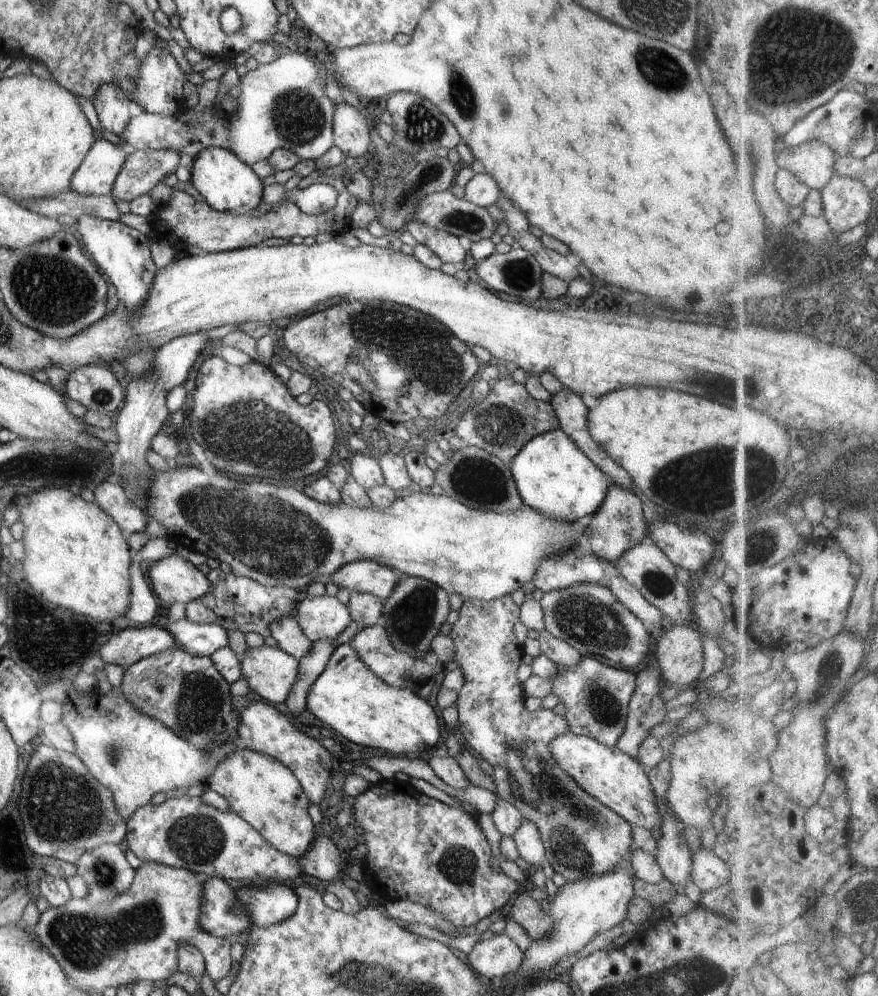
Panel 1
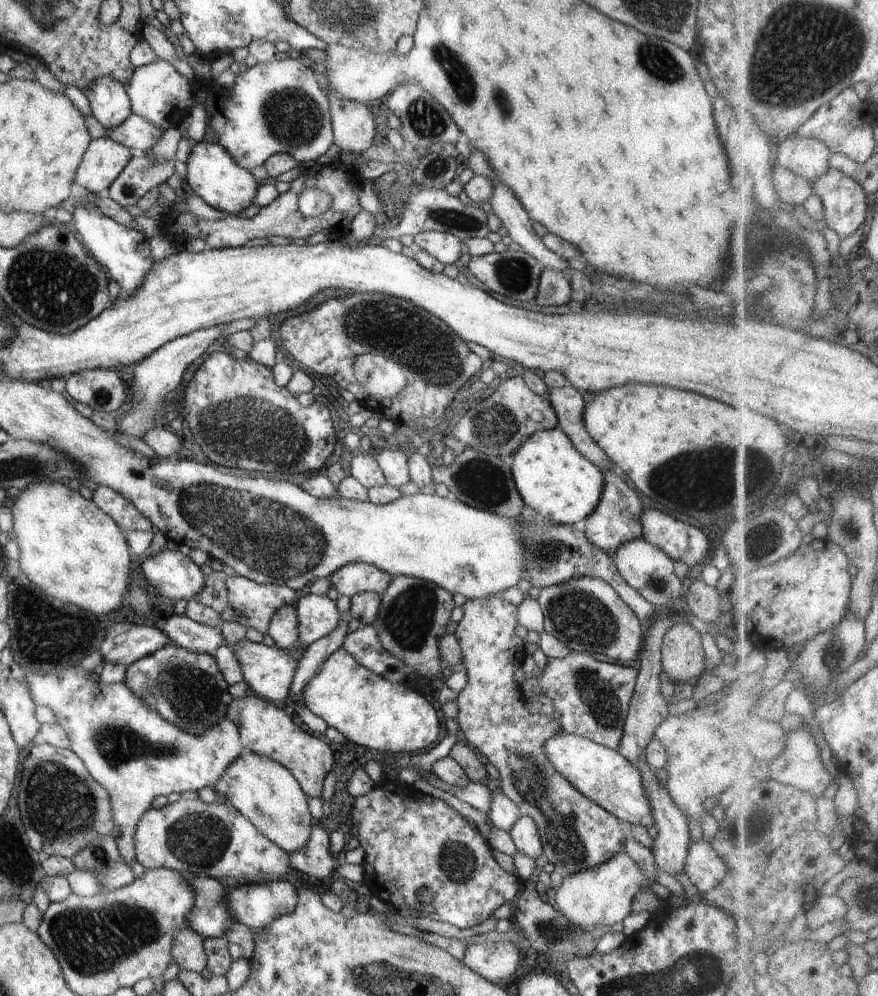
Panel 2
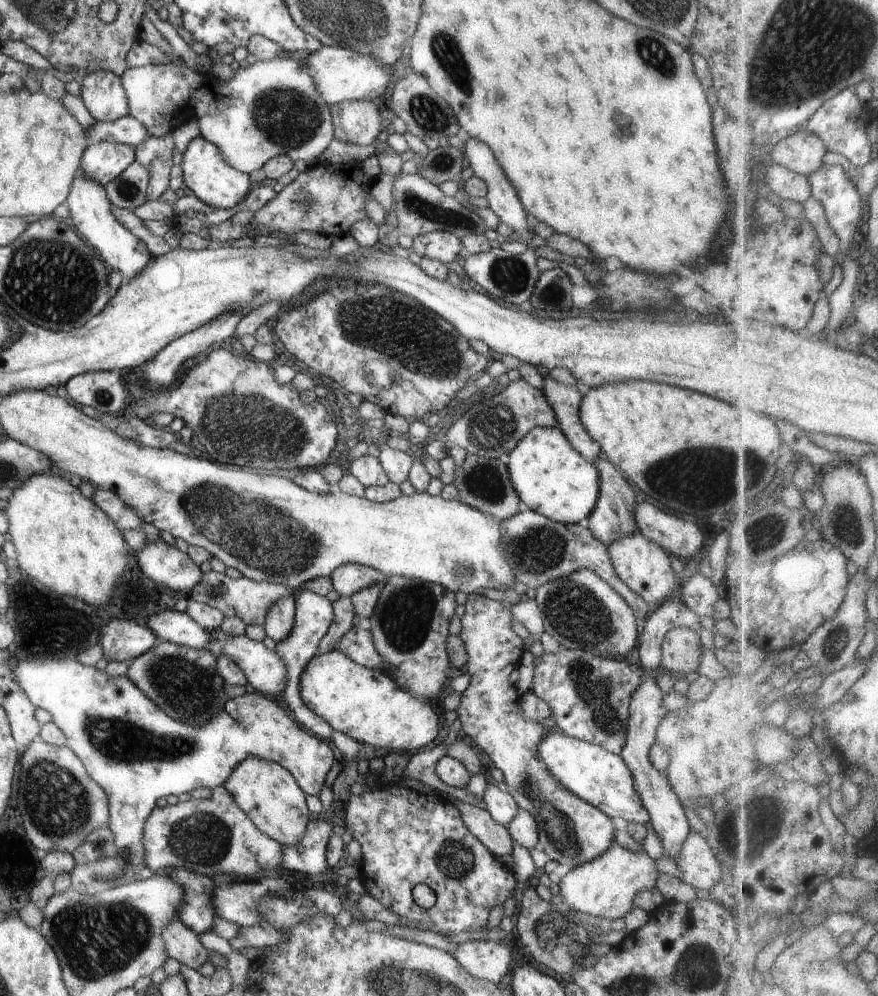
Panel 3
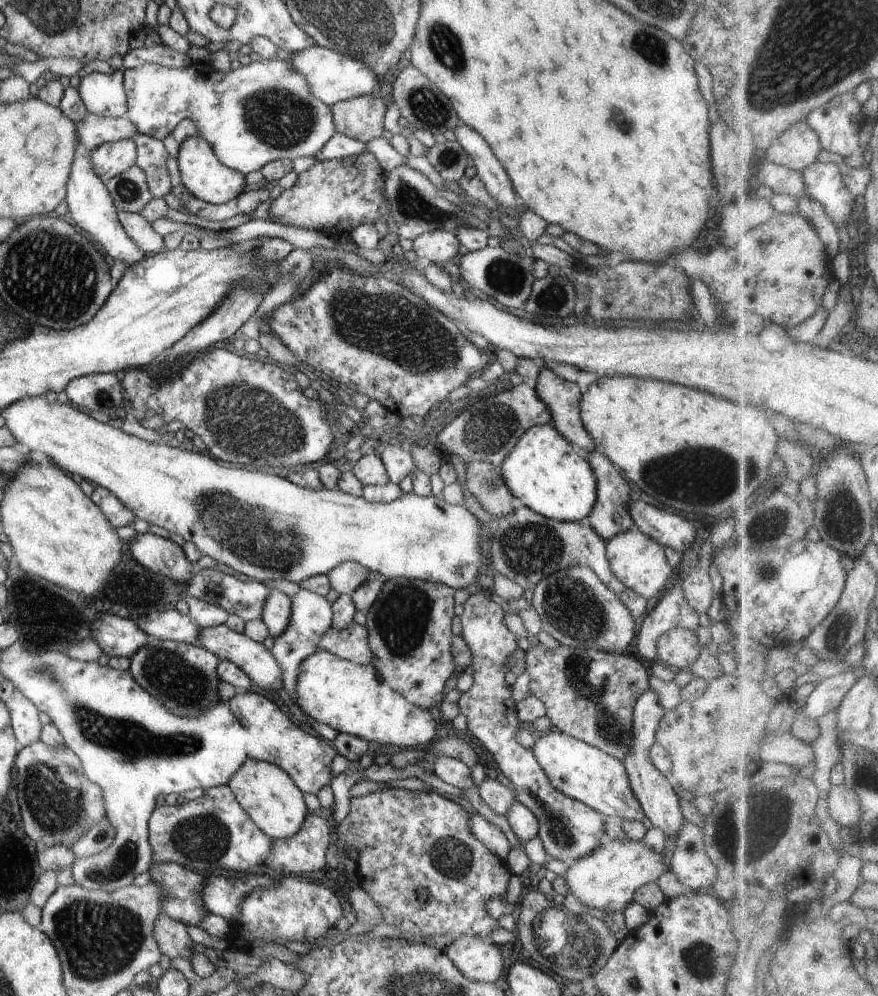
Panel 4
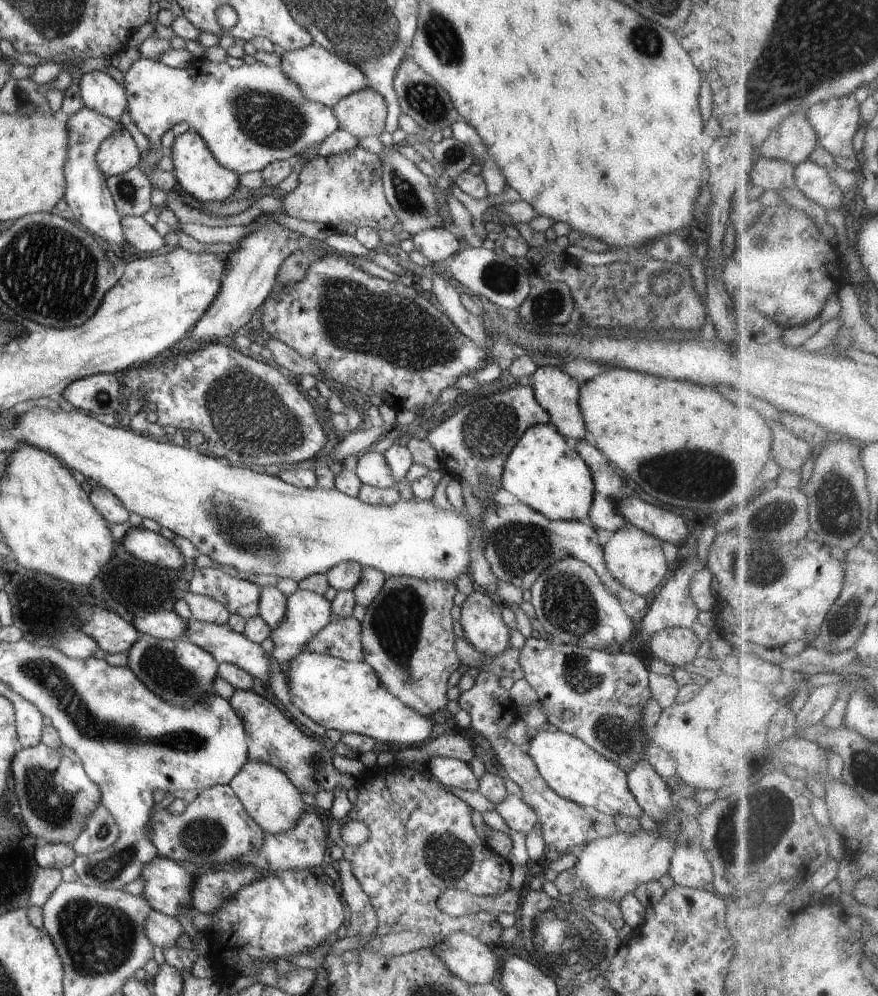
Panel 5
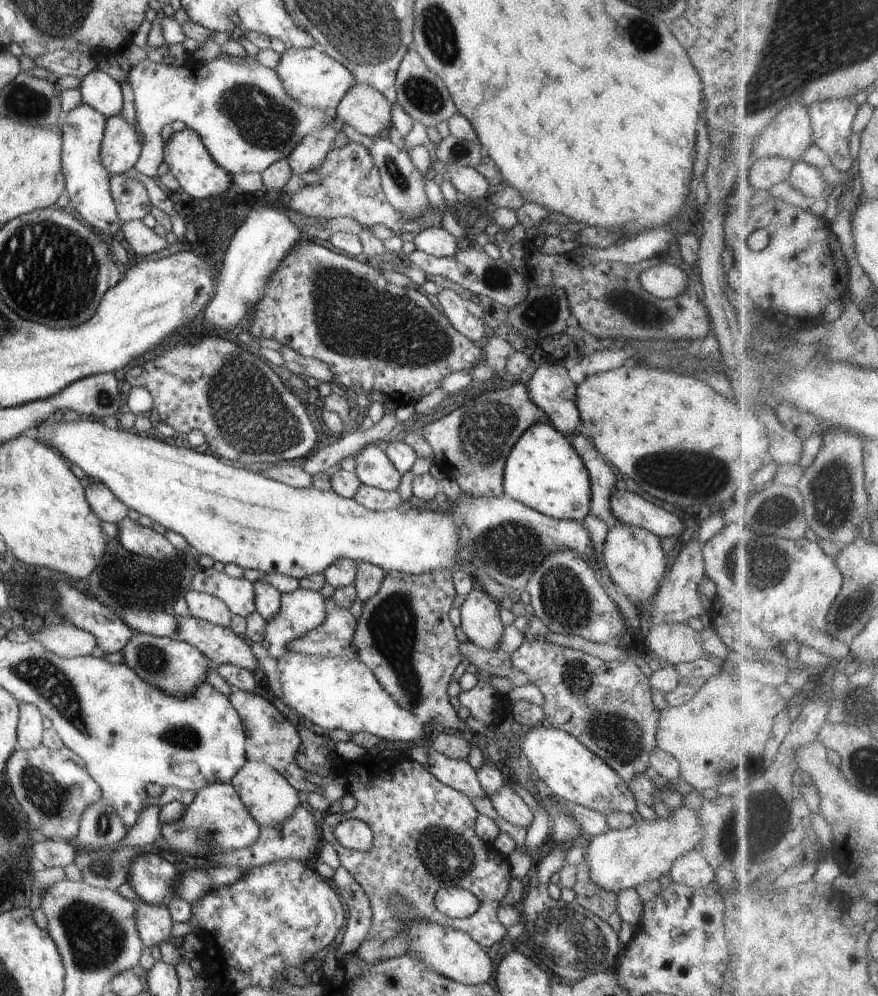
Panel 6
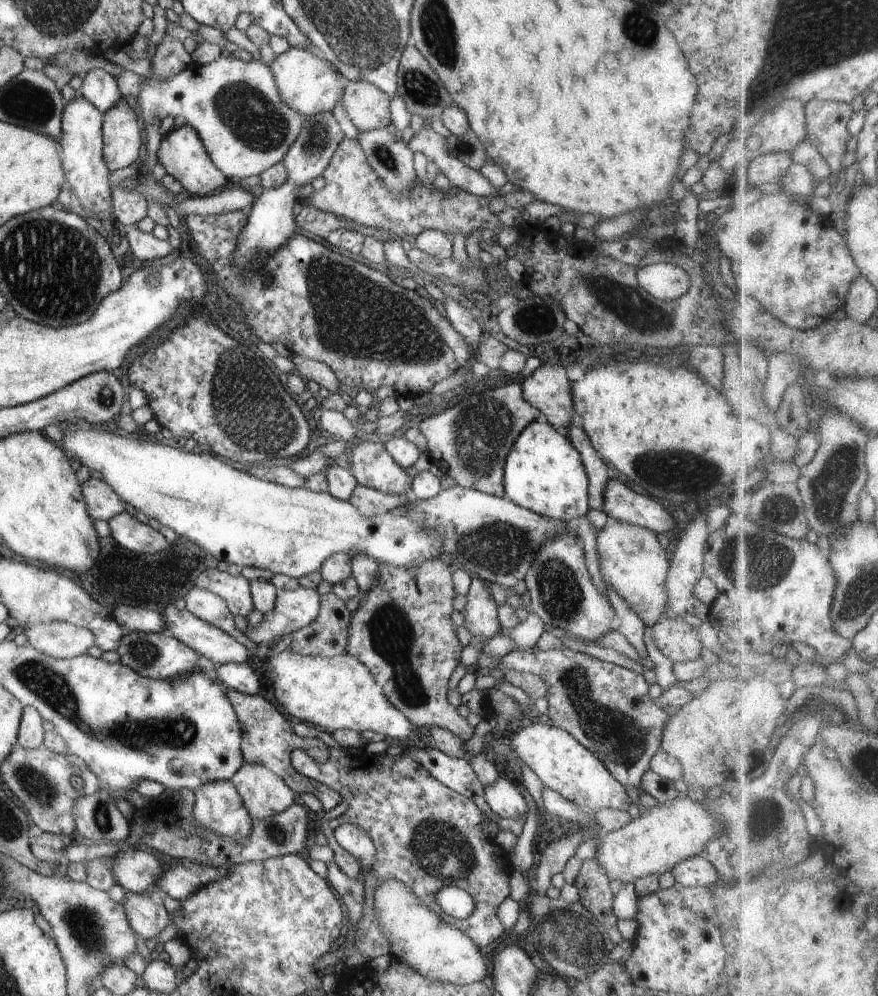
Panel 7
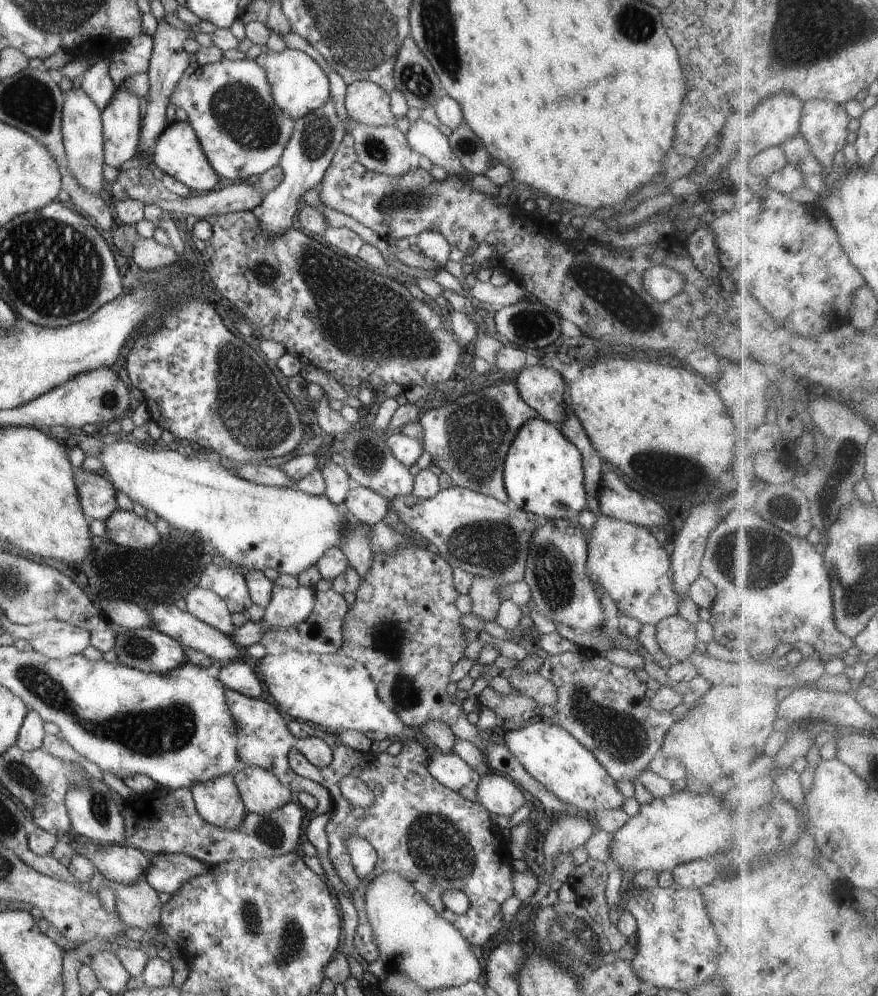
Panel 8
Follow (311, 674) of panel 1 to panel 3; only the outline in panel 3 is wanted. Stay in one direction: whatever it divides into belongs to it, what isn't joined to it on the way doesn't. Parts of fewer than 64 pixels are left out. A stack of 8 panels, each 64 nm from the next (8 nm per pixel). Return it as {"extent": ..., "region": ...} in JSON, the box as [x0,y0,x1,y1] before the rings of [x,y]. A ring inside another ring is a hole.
{"extent":[315,597,356,656],"region":[[[340,597],[333,602],[333,611],[334,620],[332,620],[332,624],[330,624],[324,638],[319,642],[319,648],[316,649],[315,656],[334,649],[334,643],[353,627],[352,620],[354,620],[356,614],[350,597]]]}

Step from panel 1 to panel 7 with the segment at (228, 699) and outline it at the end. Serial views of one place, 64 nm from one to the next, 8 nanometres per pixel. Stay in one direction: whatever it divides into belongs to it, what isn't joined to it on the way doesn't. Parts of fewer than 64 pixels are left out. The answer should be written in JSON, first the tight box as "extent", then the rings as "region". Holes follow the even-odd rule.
{"extent":[115,631,200,679],"region":[[[130,631],[122,636],[115,651],[119,654],[119,662],[124,666],[135,670],[139,675],[153,679],[171,679],[185,672],[200,669],[196,665],[199,657],[197,652],[165,632]]]}

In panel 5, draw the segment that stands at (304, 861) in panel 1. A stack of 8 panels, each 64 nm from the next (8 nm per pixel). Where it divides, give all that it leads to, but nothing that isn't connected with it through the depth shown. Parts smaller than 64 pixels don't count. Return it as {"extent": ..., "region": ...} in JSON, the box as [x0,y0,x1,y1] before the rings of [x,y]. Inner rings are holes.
{"extent":[241,809,330,871],"region":[[[308,809],[298,819],[298,824],[290,830],[270,834],[265,833],[264,842],[257,851],[241,858],[241,864],[252,865],[260,870],[277,871],[284,869],[314,870],[317,866],[324,866],[328,859],[330,842],[325,828],[325,822],[318,817],[315,809]]]}

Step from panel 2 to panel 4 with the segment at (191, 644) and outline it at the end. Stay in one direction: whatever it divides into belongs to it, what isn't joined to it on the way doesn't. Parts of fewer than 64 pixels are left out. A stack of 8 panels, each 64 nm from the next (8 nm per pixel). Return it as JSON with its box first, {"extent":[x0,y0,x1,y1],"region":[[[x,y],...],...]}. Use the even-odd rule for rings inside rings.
{"extent":[138,609,200,644],"region":[[[176,609],[142,616],[138,620],[138,628],[141,628],[150,638],[188,644],[196,644],[200,630],[189,615],[180,614]]]}

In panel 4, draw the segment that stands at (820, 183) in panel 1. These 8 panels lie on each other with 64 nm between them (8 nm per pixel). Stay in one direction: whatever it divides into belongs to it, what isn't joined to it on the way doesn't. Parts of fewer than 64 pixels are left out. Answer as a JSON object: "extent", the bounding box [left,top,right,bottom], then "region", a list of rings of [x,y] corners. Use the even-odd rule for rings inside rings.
{"extent":[763,118,824,172],"region":[[[806,118],[794,123],[763,154],[765,160],[804,172],[820,161],[824,148],[820,133]]]}

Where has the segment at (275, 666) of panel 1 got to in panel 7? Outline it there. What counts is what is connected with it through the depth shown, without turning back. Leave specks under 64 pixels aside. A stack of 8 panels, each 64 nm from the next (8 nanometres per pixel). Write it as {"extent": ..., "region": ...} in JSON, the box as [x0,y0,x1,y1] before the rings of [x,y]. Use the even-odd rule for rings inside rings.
{"extent":[160,606,250,665],"region":[[[166,606],[166,608],[160,610],[160,614],[164,614],[166,623],[164,632],[166,634],[179,640],[182,644],[185,644],[188,648],[197,652],[198,655],[209,658],[215,665],[223,665],[224,663],[247,663],[250,653],[244,645],[238,643],[222,629],[200,620],[200,618],[193,615],[189,610],[180,610],[177,606]]]}

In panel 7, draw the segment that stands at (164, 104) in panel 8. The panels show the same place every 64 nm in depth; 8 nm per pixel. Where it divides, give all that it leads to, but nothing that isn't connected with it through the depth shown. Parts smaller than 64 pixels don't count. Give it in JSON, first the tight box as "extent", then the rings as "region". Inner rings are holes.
{"extent":[151,29,193,77],"region":[[[168,29],[163,40],[156,46],[151,59],[151,72],[156,77],[172,77],[188,66],[193,66],[191,54],[180,40],[172,37]]]}

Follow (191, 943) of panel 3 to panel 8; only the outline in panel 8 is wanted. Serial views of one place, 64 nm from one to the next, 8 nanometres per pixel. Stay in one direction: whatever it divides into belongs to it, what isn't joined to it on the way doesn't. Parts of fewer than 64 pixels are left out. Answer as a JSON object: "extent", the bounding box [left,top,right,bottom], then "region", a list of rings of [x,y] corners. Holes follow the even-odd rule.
{"extent":[105,878,162,934],"region":[[[108,878],[105,880],[105,888],[114,891],[114,909],[128,927],[141,928],[147,934],[147,929],[151,926],[160,926],[162,903],[159,892],[152,888],[146,879],[124,884]]]}

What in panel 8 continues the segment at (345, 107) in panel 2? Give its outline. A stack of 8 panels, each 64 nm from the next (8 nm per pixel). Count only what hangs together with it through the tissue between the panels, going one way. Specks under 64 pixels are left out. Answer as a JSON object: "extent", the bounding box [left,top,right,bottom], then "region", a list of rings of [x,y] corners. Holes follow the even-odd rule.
{"extent":[345,81,396,125],"region":[[[354,81],[347,86],[345,107],[350,119],[365,125],[396,123],[389,93],[370,81]]]}

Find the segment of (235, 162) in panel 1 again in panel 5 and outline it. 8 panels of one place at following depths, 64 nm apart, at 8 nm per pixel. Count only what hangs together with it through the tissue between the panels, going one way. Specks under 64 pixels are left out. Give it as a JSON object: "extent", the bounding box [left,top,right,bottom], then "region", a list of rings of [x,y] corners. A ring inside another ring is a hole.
{"extent":[167,128,239,203],"region":[[[190,128],[189,131],[175,136],[174,143],[167,153],[172,156],[174,174],[178,184],[181,184],[190,196],[194,196],[202,203],[219,203],[232,196],[236,186],[239,186],[239,174],[224,168],[210,152],[202,137]]]}

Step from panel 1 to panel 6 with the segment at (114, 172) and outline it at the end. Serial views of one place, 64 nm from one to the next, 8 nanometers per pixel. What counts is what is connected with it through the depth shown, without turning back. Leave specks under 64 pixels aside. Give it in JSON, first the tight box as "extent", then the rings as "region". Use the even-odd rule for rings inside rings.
{"extent":[99,113,141,176],"region":[[[122,113],[109,116],[101,142],[99,167],[112,176],[133,168],[141,155],[140,142],[138,130]]]}

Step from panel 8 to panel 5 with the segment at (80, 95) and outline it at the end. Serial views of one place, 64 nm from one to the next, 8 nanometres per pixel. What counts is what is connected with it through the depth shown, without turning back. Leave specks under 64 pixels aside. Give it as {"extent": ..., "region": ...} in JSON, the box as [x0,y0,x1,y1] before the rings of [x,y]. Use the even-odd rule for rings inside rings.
{"extent":[63,106,128,254],"region":[[[84,106],[69,116],[66,126],[69,149],[63,169],[68,215],[99,241],[107,240],[110,244],[107,249],[111,254],[119,248],[124,252],[124,247],[128,244],[125,242],[121,216],[118,214],[112,193],[108,188],[107,176],[97,169],[95,162],[95,154],[98,152],[100,143],[124,125],[119,120],[112,120]]]}

